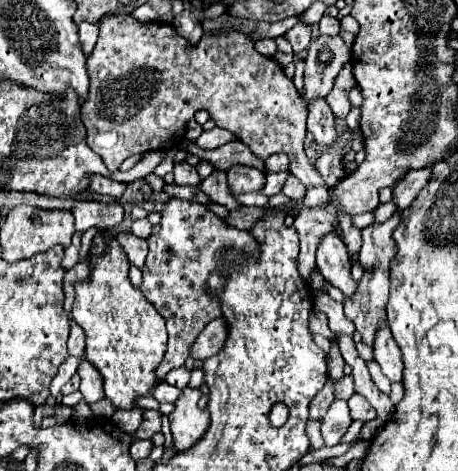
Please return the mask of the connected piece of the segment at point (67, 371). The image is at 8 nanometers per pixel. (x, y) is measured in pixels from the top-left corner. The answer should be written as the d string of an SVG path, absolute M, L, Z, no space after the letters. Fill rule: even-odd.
M69 356L67 362L61 364L56 376L51 380L51 386L49 386L51 396L61 394L62 386L71 380L71 377L77 372L77 366L79 366L79 358L75 358L75 356Z

